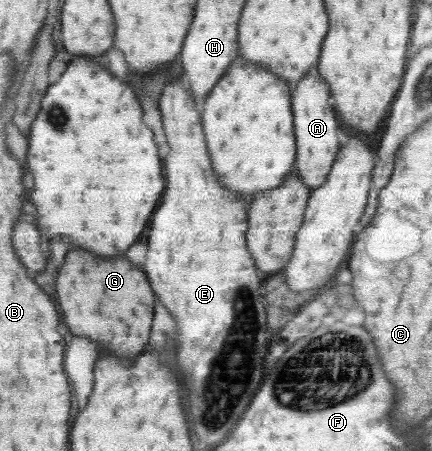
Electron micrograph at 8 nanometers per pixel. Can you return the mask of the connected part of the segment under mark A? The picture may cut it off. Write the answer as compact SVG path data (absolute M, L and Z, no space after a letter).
M315 67L307 71L290 97L297 144L293 168L299 173L297 176L303 181L302 183L311 191L326 183L331 165L335 163L337 152L342 147L343 132L330 99L329 85L321 79L318 68L315 69Z

